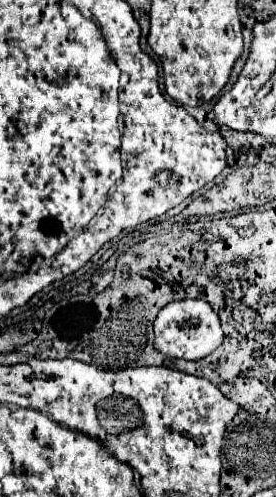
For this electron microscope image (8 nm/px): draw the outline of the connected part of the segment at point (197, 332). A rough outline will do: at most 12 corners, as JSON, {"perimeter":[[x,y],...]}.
{"perimeter":[[173,300],[157,314],[155,348],[201,360],[223,342],[205,300]]}

